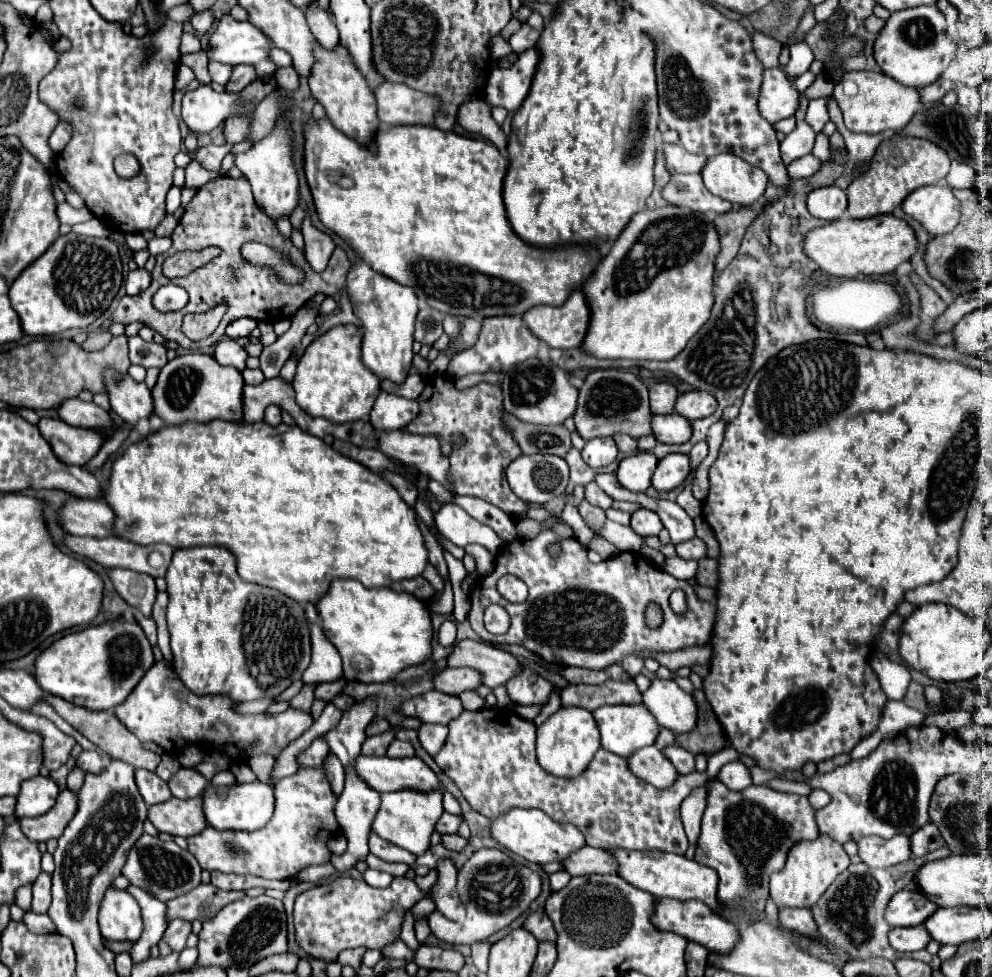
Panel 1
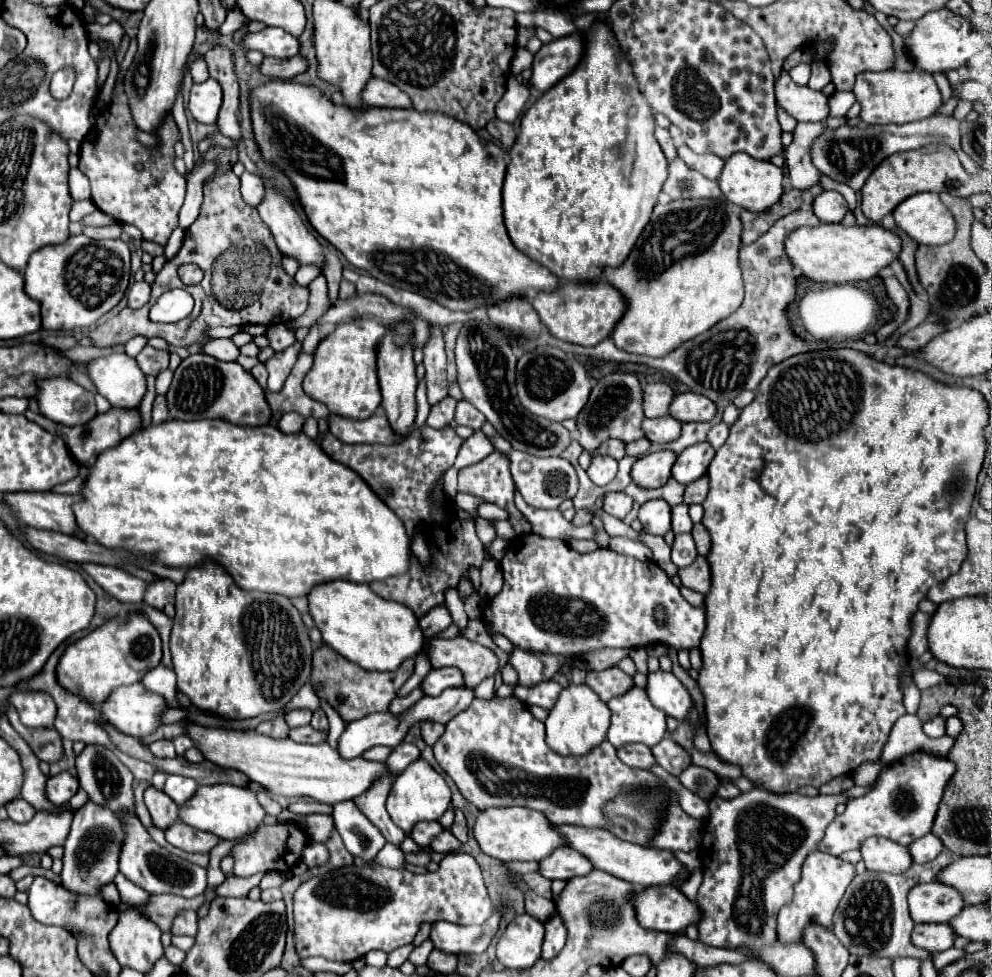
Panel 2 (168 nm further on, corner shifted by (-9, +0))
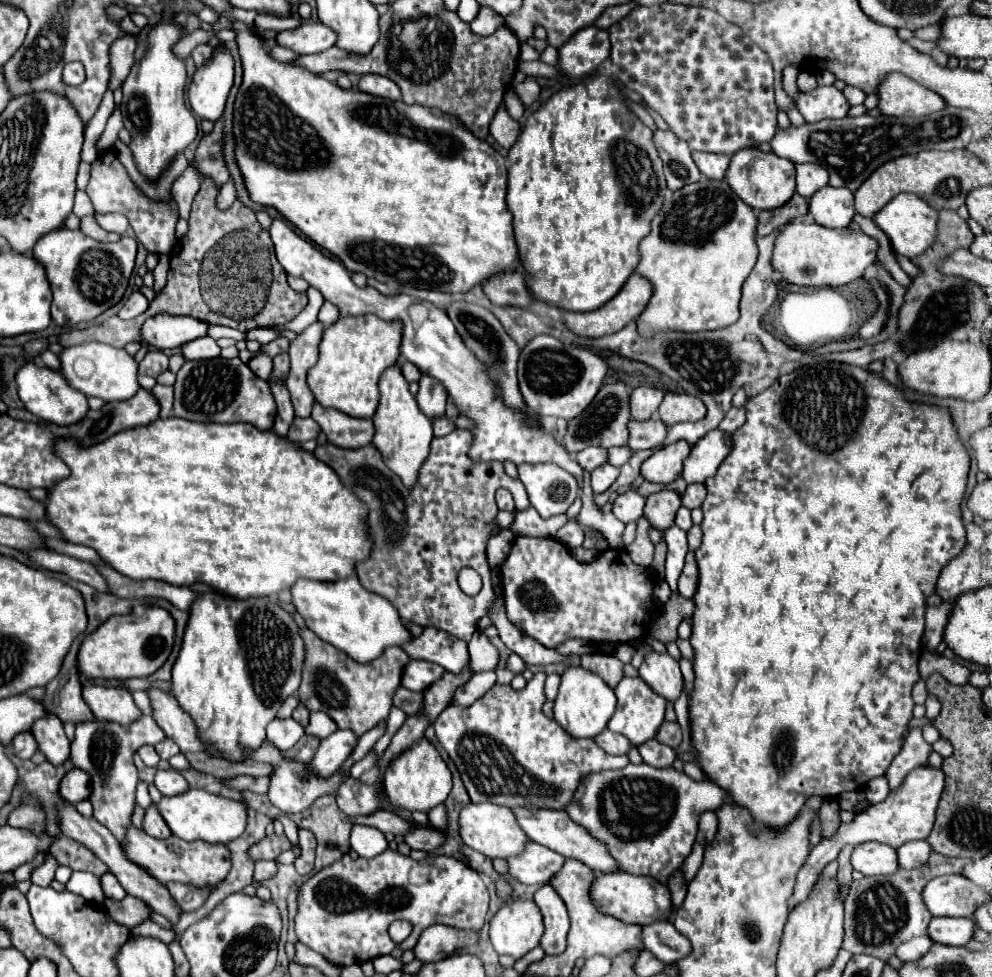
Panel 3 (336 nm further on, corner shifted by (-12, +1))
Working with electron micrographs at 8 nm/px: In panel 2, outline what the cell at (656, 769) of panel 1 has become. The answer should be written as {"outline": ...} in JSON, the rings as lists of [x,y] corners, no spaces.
{"outline":[[[627,744],[625,748],[617,750],[621,762],[625,762],[631,768],[643,768],[649,770],[651,766],[655,766],[657,762],[653,760],[653,752],[649,746],[645,744]]]}

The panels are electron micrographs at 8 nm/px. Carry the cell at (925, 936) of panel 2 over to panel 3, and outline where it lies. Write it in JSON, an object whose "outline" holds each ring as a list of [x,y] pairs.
{"outline":[[[934,917],[928,927],[928,935],[932,941],[942,945],[966,945],[976,931],[974,919],[940,919]]]}

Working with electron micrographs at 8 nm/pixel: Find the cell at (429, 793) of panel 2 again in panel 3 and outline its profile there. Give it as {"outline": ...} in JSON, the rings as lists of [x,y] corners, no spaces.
{"outline":[[[422,737],[420,741],[410,745],[396,759],[392,759],[392,763],[388,765],[388,769],[384,773],[382,783],[384,783],[384,789],[388,791],[390,803],[394,807],[402,807],[408,811],[430,811],[432,807],[444,803],[444,799],[448,797],[448,793],[452,789],[450,769],[442,761],[436,747],[426,737]]]}

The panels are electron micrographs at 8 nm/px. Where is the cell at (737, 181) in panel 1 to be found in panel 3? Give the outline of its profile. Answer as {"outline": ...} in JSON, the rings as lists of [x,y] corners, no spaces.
{"outline":[[[740,149],[730,159],[726,183],[752,209],[776,209],[788,203],[788,199],[794,195],[794,163],[788,159],[780,159],[774,153],[764,153],[760,149]]]}

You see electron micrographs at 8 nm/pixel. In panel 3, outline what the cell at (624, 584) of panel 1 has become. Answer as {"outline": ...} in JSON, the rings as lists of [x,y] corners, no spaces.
{"outline":[[[516,535],[512,549],[502,565],[504,603],[508,619],[528,633],[544,647],[554,649],[566,639],[580,637],[586,641],[612,641],[628,643],[646,635],[648,613],[652,609],[654,581],[648,569],[638,567],[624,549],[606,549],[592,563],[578,563],[574,555],[556,539],[538,539],[528,535]]]}

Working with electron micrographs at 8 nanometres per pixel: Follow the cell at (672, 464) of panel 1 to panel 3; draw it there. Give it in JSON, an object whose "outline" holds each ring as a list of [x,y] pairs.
{"outline":[[[720,429],[708,431],[696,443],[684,463],[682,477],[686,483],[704,483],[708,477],[712,477],[718,469],[718,465],[726,459],[730,451],[730,437],[724,435]]]}

